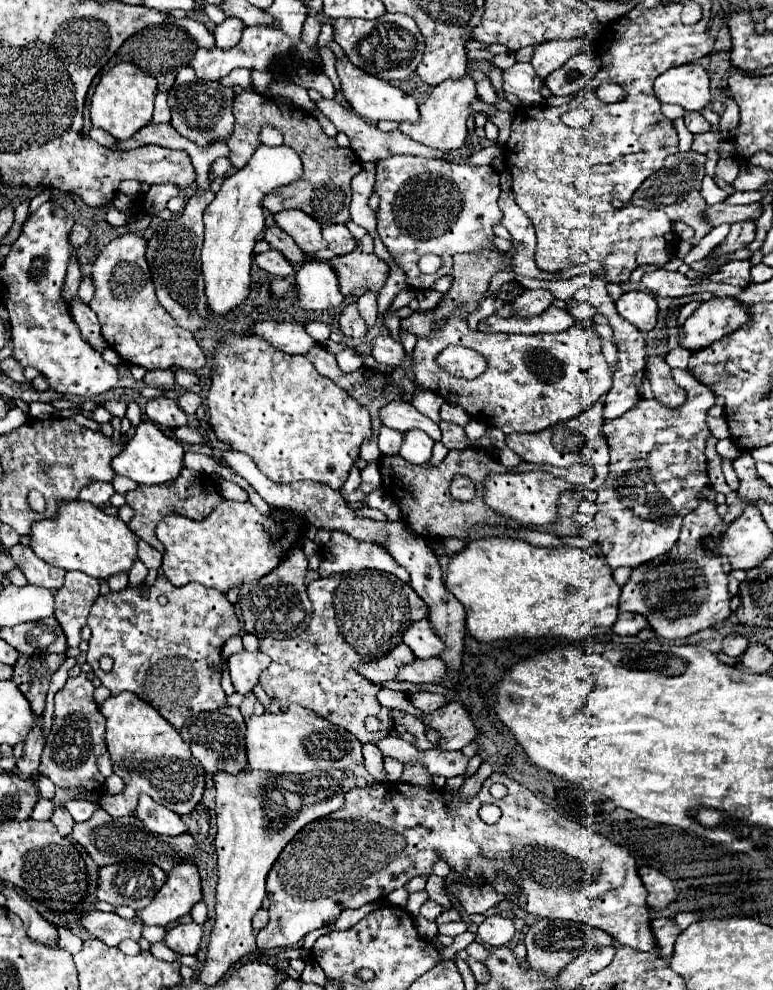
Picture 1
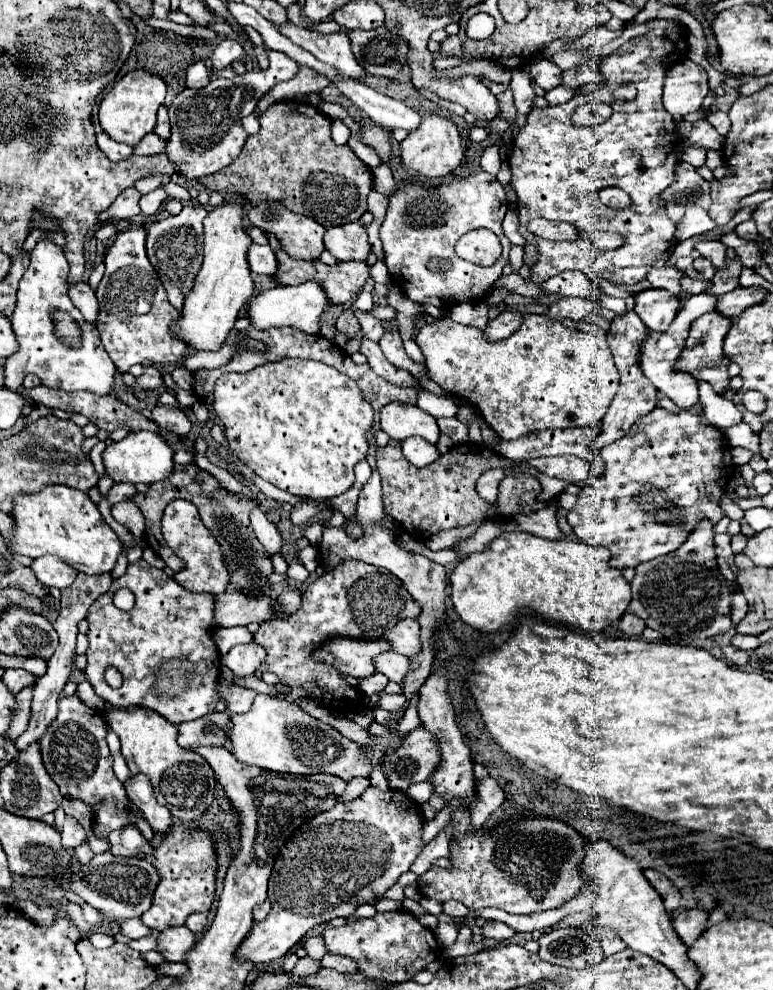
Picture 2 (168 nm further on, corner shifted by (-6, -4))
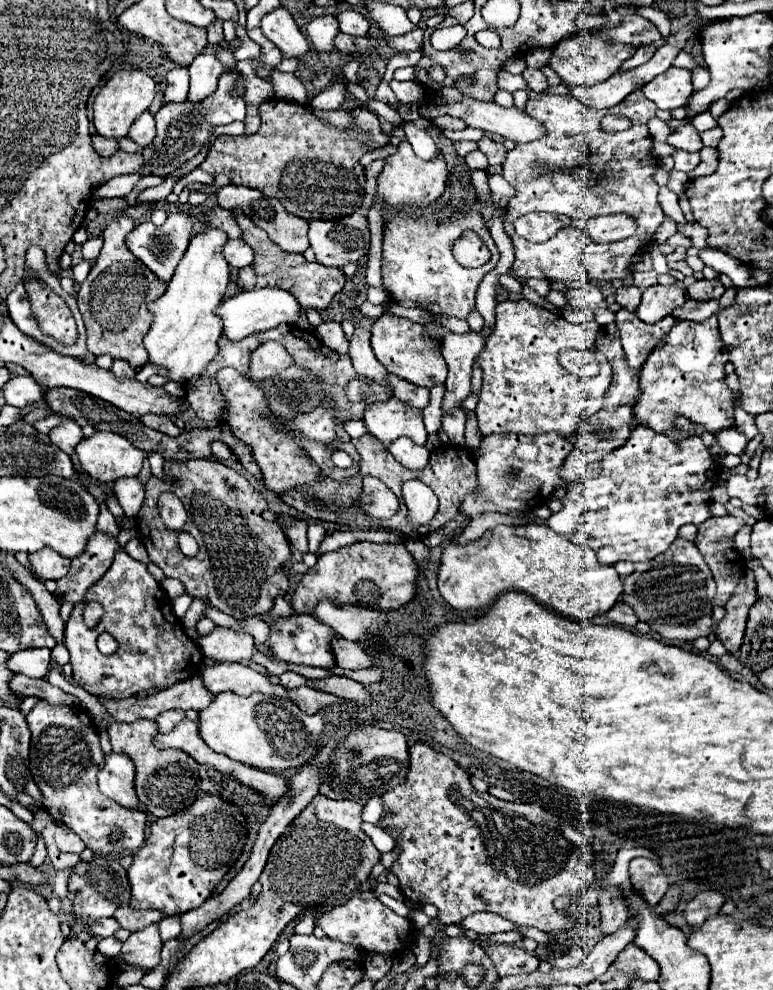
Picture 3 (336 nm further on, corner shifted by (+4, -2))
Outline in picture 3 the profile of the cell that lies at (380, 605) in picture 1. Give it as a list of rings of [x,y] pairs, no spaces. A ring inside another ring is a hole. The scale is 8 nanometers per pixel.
[[[356,542],[350,546],[342,546],[334,552],[326,552],[318,558],[316,566],[312,566],[300,580],[292,598],[292,608],[296,614],[310,614],[322,598],[334,600],[338,604],[356,604],[374,610],[400,608],[408,600],[412,600],[416,580],[416,560],[410,556],[402,542]]]

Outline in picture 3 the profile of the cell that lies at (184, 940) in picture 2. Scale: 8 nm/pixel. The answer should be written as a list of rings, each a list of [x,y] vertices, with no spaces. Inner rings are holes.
[[[152,924],[140,932],[130,934],[130,938],[122,944],[118,960],[124,964],[136,964],[152,970],[160,962],[160,950],[162,950],[162,940],[158,924]]]

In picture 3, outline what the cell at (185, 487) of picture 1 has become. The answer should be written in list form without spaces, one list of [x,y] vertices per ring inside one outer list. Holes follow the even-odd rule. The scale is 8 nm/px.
[[[218,460],[166,462],[166,474],[174,476],[176,482],[166,484],[160,478],[150,476],[146,482],[144,508],[138,516],[142,520],[144,510],[152,510],[152,516],[146,518],[148,526],[144,524],[146,530],[138,530],[150,560],[164,570],[166,578],[180,580],[186,594],[192,598],[202,598],[210,606],[238,620],[270,612],[274,600],[284,596],[290,588],[288,576],[282,570],[290,562],[292,552],[280,524],[266,522],[262,518],[262,512],[268,510],[268,502],[244,476]],[[162,492],[174,492],[188,512],[184,530],[190,530],[200,546],[194,558],[180,552],[176,542],[178,532],[166,530],[160,520],[156,504]]]

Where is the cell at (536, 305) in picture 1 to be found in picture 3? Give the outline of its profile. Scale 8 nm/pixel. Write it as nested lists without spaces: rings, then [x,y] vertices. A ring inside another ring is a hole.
[[[438,328],[444,334],[442,340],[442,356],[448,364],[446,378],[446,394],[442,398],[442,414],[450,414],[456,408],[462,408],[462,402],[472,392],[472,364],[474,358],[482,352],[486,340],[480,332],[468,334],[452,334],[446,328]]]

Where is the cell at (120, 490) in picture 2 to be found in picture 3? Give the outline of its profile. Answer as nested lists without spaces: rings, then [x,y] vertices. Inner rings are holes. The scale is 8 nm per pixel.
[[[120,478],[114,482],[114,494],[128,518],[134,518],[144,502],[144,484],[140,478]]]

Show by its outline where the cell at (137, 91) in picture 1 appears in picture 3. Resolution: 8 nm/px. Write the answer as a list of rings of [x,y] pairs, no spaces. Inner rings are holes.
[[[118,70],[112,78],[102,86],[94,100],[94,128],[100,136],[106,138],[124,138],[134,124],[134,120],[148,110],[154,100],[154,80],[142,70]]]

